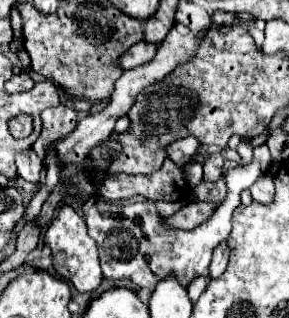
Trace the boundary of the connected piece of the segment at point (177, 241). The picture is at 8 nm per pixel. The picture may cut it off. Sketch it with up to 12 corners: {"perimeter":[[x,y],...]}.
{"perimeter":[[266,145],[228,169],[228,195],[192,231],[166,229],[152,201],[84,201],[106,279],[182,285],[208,277],[240,193],[270,167]]}

